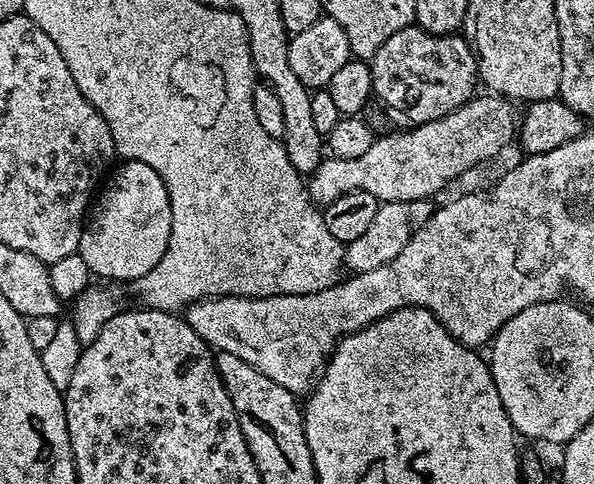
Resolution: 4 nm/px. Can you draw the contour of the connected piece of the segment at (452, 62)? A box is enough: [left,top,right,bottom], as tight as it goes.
[370,25,478,124]

